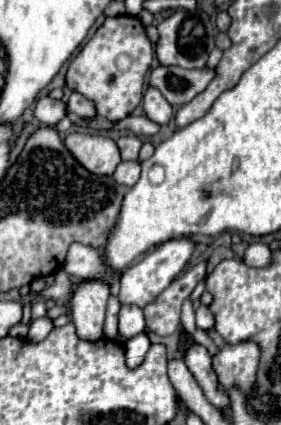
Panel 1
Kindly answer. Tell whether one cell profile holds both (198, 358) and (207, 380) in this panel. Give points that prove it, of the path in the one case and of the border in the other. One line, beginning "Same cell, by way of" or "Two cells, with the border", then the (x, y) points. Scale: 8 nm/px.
Same cell, by way of (198, 370)

